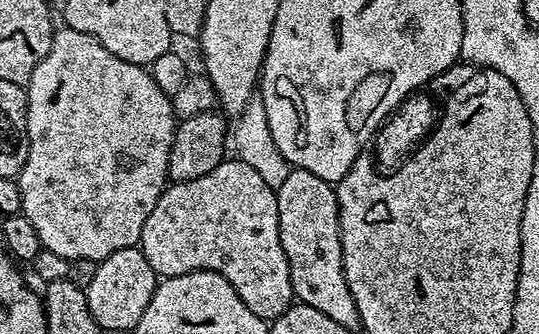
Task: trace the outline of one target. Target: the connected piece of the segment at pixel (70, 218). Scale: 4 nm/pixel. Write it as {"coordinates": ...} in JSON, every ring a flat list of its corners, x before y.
{"coordinates":[[66,25,60,26,51,36,49,53,33,69,30,81,25,84,27,92,27,140,29,141,29,157,25,161,25,169,21,169,17,180,21,189,21,214,37,229,37,237,41,237,44,251,58,253,66,259,84,258,98,263,100,259,109,257,109,253,117,253,117,249,125,249,138,244,141,229,149,213,153,213,153,205,162,197,169,186,167,170,169,169,169,149,173,145,173,137,177,126,177,116,171,96,166,95,153,81,150,70,146,66,121,61,117,53,109,53,101,41,89,37,89,33,81,33]]}

